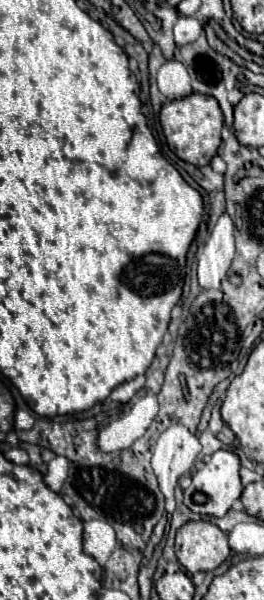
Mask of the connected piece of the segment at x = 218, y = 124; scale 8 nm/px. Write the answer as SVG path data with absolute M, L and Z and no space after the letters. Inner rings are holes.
M195 92L187 98L167 102L161 108L159 120L161 120L161 126L163 126L163 134L167 138L167 144L171 146L171 150L181 160L201 168L201 166L207 166L209 160L217 154L219 144L221 144L223 112L217 104L217 100L213 100L213 96L203 96L203 94Z

